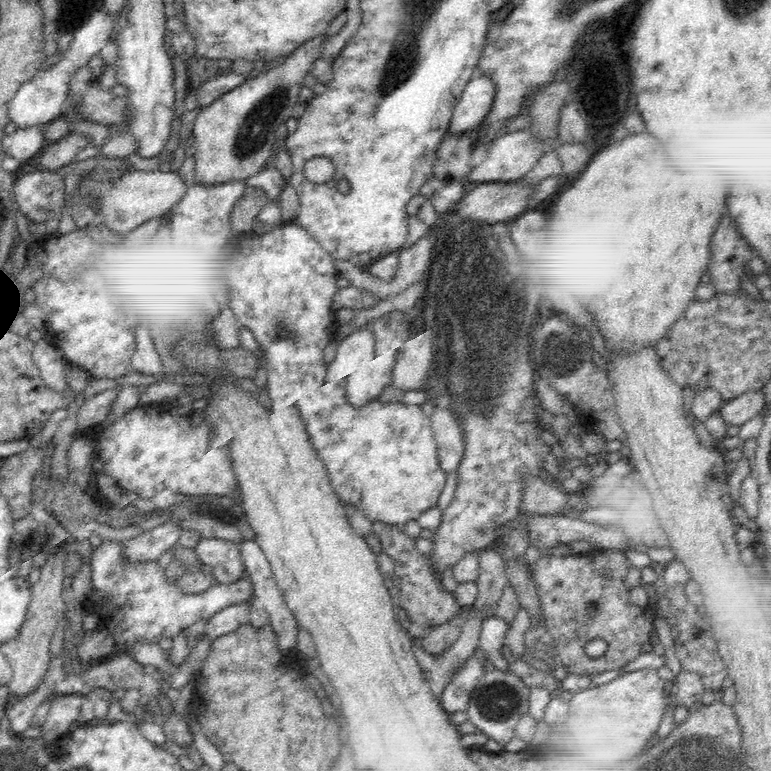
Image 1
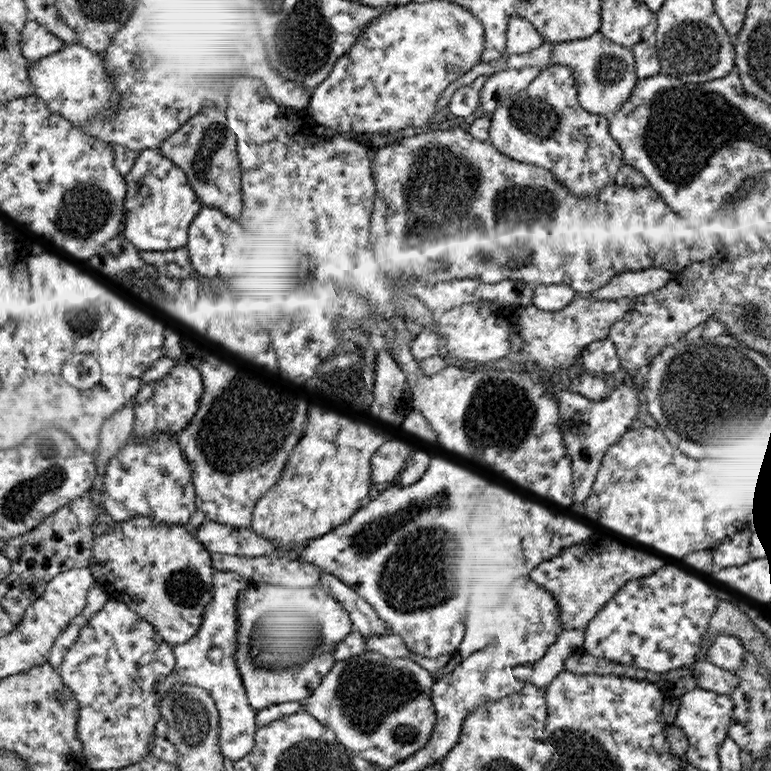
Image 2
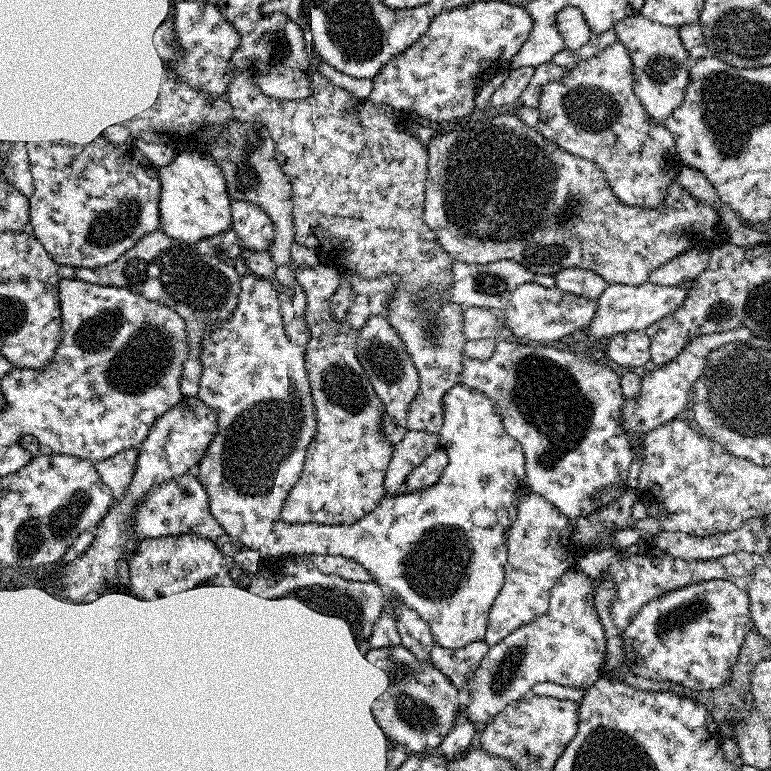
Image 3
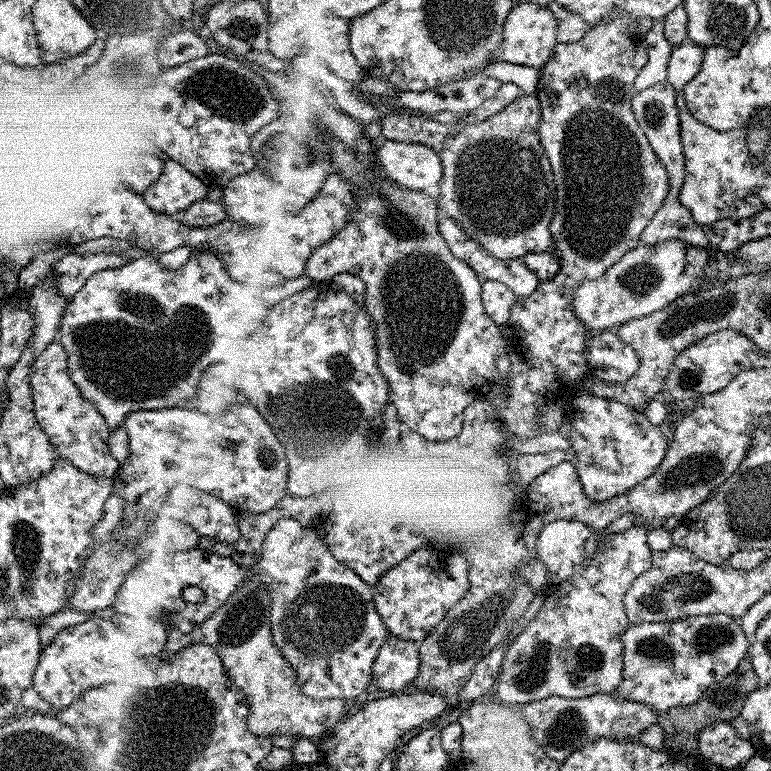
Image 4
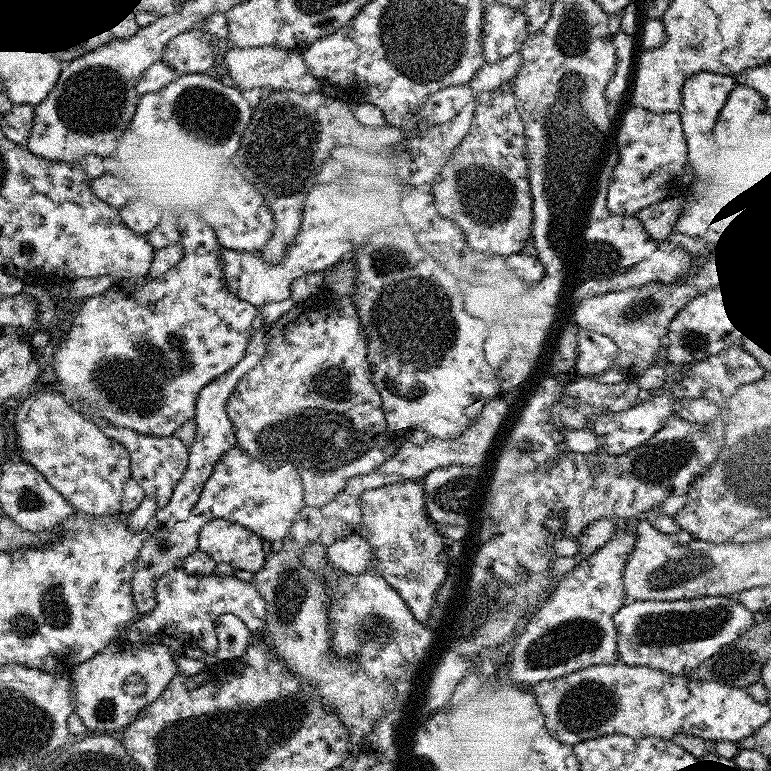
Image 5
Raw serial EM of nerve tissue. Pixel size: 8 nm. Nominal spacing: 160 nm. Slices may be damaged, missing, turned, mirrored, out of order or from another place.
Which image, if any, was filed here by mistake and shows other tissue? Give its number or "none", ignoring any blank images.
1

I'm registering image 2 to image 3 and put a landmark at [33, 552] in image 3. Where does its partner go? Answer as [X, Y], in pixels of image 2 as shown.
[8, 532]

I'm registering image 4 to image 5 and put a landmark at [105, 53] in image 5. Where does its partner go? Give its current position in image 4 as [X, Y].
[143, 26]

